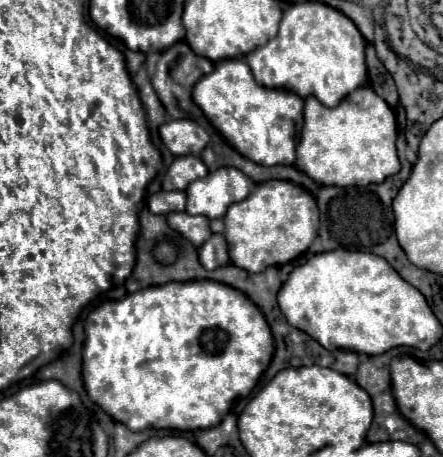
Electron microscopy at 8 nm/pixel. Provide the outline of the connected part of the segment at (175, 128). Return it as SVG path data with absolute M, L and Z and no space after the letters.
M171 120L159 128L161 140L175 156L199 156L209 142L209 134L191 120Z

